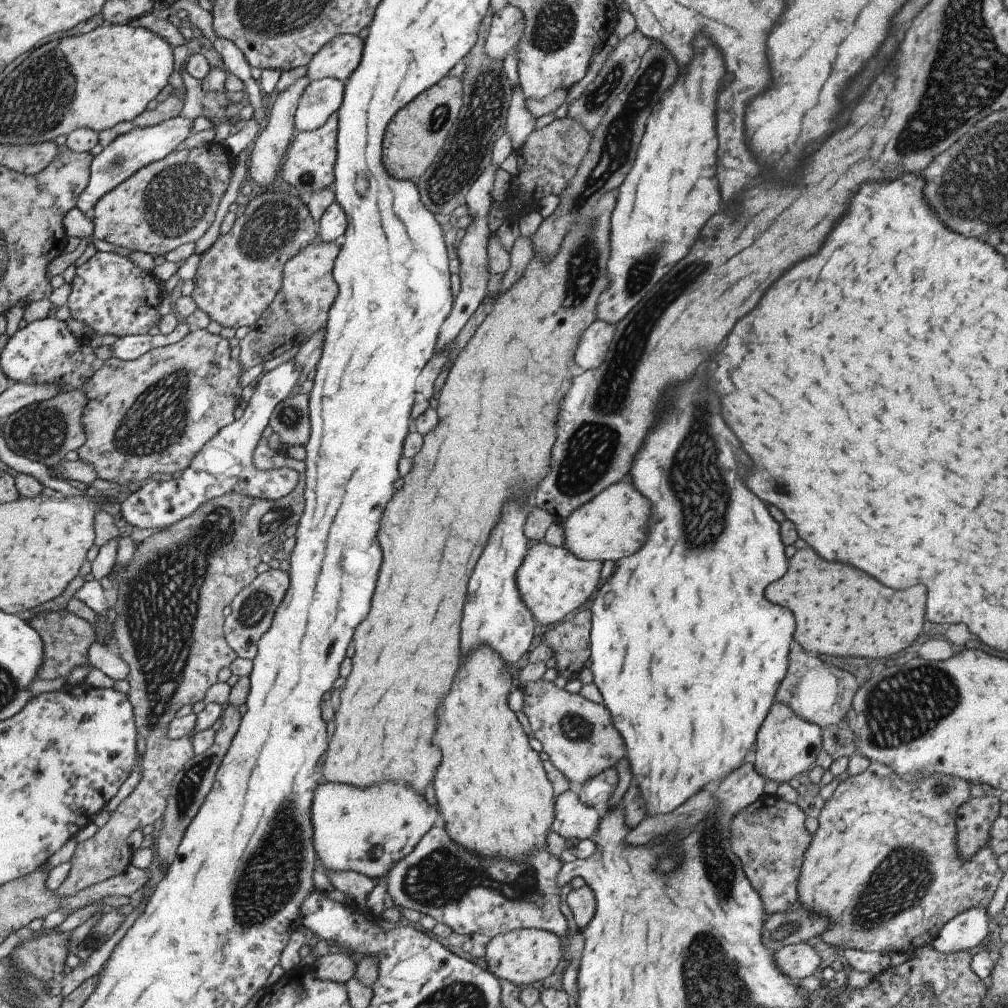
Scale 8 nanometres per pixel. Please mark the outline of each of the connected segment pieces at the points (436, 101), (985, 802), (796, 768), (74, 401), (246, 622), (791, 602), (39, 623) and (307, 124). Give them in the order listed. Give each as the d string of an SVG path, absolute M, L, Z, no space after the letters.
M448 74L396 112L386 127L381 150L383 165L388 174L397 179L410 179L416 182L416 178L422 176L434 162L436 154L446 142L455 120L461 114L462 107L461 77Z
M973 794L964 804L960 805L957 810L957 851L961 856L961 859L969 859L975 855L976 851L979 851L980 847L984 845L990 845L990 825L998 815L1000 814L1001 802L998 797L991 795L980 796L979 794Z
M774 701L756 737L756 772L779 785L808 772L822 749L823 732L818 725L800 718L788 705Z
M74 389L54 395L48 400L32 403L2 421L7 447L15 452L19 459L34 460L47 467L56 466L65 459L65 453L80 448L86 440L81 414L87 403L83 389Z
M280 569L260 573L246 588L243 588L230 603L230 614L225 617L226 642L238 657L254 660L259 638L271 627L275 612L289 587L289 574Z
M812 548L798 550L790 558L786 576L766 588L766 598L774 604L782 604L794 612L796 618L796 642L806 652L828 656L862 656L862 658L888 658L908 648L924 628L926 616L926 588L914 586L908 590L890 590L862 570L856 570L842 562L826 562Z
M63 611L39 612L36 618L26 621L30 627L38 631L45 644L45 657L40 667L40 680L54 680L59 676L68 677L77 667L84 667L89 662L89 648L95 640L95 630L85 619Z
M332 77L316 79L306 85L295 112L295 126L313 131L336 113L343 101L345 83Z

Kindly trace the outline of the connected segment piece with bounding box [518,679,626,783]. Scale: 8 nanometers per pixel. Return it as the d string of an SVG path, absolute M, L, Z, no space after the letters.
M543 679L526 683L523 688L519 686L523 692L524 706L522 711L528 717L528 724L534 732L535 738L543 744L543 751L549 756L549 761L563 772L563 775L569 782L586 782L593 776L600 774L606 768L612 768L624 754L624 740L618 736L616 728L612 726L612 718L606 706L596 704L586 699L580 693L570 693L564 688L556 686L554 681L546 681Z

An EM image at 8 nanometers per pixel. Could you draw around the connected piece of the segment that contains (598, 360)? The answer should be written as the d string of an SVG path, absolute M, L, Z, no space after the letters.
M596 319L580 337L575 362L584 370L595 369L604 362L617 325Z

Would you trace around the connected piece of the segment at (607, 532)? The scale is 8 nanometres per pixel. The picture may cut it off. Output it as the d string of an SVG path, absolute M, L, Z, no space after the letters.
M630 476L622 482L606 488L592 501L578 507L576 511L560 522L564 527L563 546L568 552L583 561L618 560L630 556L642 548L646 538L646 526L650 516L648 500L632 486Z

